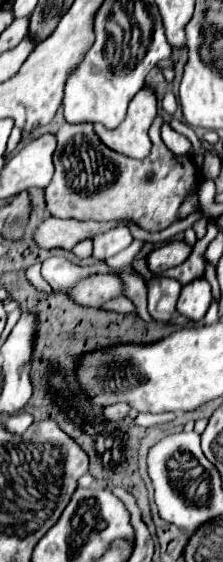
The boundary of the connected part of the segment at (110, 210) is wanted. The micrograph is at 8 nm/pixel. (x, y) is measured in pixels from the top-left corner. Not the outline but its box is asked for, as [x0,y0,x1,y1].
[45,117,201,231]

